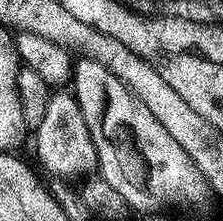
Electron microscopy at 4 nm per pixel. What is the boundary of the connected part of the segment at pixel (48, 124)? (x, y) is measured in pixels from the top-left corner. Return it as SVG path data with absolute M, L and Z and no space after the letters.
M51 92L48 107L44 110L44 120L38 129L33 130L32 136L38 161L52 176L74 181L77 177L86 179L98 173L96 143L92 143L88 123L84 123L84 111L80 111L80 103L73 92Z

